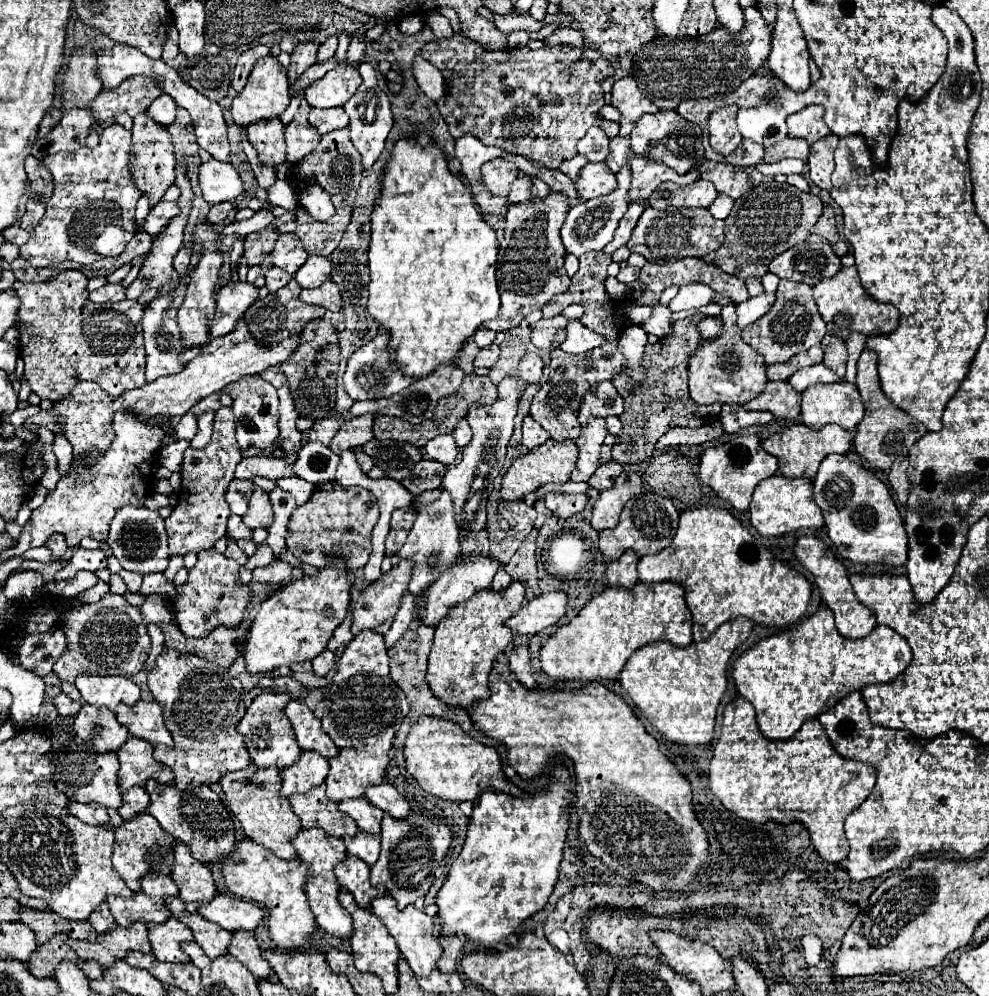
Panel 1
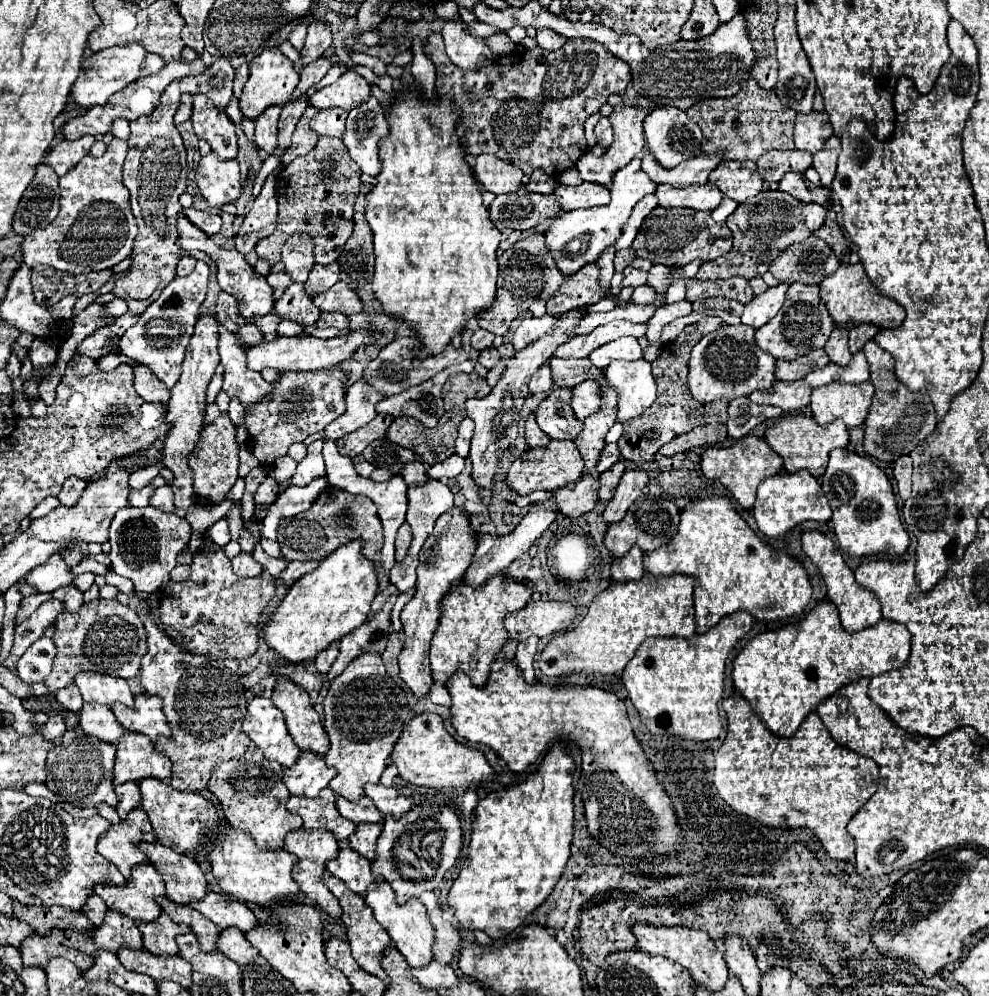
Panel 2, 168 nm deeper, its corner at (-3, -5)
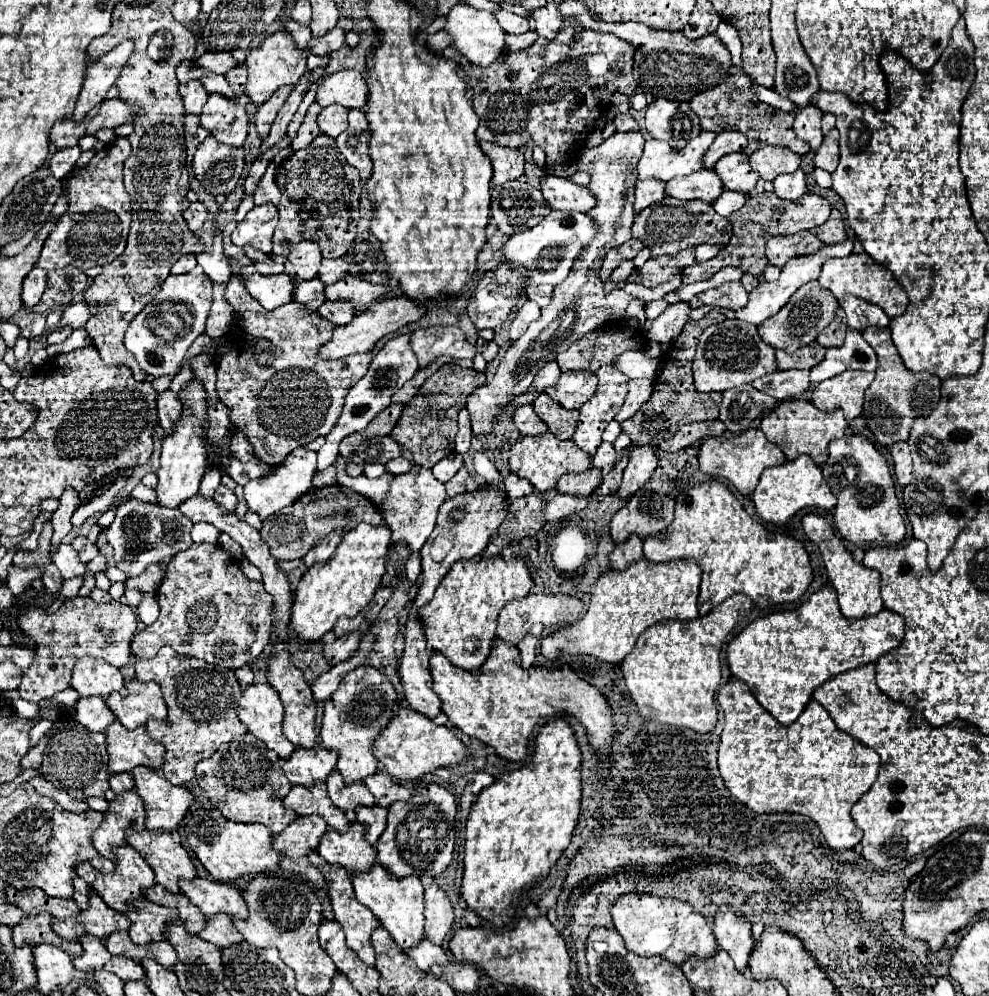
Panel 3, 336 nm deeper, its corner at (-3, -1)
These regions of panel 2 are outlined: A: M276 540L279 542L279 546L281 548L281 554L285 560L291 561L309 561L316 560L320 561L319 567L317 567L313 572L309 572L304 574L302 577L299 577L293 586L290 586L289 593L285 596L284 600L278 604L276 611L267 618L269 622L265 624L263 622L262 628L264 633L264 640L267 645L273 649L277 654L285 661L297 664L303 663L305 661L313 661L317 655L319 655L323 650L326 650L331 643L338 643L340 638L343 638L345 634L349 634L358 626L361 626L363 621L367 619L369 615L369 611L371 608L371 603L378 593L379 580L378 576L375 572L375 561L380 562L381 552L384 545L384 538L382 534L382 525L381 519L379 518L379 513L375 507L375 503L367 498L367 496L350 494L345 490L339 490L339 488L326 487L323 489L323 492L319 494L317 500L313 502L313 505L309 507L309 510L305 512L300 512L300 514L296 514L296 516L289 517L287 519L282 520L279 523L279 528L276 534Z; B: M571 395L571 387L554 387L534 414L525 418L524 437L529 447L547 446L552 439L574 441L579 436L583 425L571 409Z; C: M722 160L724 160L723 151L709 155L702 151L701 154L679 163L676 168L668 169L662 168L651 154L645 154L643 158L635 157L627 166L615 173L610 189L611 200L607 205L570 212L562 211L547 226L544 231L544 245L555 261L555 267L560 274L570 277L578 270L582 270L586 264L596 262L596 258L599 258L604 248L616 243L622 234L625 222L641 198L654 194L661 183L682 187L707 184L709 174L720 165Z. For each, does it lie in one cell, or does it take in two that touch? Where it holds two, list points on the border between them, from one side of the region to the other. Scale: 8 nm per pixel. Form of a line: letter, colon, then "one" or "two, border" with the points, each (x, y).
A: two, border (320, 561), (337, 547), (355, 538), (359, 539), (362, 543), (362, 553), (374, 561)
B: two, border (534, 414), (536, 423), (551, 439)
C: two, border (641, 158), (642, 169), (658, 184)

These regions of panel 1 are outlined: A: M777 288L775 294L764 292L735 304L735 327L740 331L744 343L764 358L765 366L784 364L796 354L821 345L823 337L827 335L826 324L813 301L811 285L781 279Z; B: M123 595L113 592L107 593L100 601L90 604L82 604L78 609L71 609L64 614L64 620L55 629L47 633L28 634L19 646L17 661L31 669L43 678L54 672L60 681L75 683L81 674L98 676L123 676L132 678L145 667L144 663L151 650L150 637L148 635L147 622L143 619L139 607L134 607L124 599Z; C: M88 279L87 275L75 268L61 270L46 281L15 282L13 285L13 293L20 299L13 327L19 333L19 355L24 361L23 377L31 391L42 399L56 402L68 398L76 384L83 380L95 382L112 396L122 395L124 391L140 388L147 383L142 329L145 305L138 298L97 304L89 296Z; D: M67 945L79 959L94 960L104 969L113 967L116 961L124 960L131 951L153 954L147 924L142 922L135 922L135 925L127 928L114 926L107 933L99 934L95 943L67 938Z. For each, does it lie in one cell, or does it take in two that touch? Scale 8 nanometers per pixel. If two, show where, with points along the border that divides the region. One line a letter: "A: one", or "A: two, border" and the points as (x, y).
A: two, border (775, 294), (776, 298), (768, 310), (751, 325), (744, 327), (740, 331)
B: two, border (58, 627), (63, 630), (66, 637), (67, 651), (52, 666), (53, 671)
C: one
D: one

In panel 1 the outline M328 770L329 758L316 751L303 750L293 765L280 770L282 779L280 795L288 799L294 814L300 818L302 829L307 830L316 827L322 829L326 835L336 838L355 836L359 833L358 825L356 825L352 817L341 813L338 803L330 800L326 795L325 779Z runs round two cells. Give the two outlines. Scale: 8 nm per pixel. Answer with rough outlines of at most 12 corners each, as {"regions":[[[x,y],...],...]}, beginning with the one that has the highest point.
{"regions":[[[303,750],[280,770],[281,797],[325,784],[329,758]],[[323,784],[287,797],[302,829],[336,838],[358,825],[327,797]]]}

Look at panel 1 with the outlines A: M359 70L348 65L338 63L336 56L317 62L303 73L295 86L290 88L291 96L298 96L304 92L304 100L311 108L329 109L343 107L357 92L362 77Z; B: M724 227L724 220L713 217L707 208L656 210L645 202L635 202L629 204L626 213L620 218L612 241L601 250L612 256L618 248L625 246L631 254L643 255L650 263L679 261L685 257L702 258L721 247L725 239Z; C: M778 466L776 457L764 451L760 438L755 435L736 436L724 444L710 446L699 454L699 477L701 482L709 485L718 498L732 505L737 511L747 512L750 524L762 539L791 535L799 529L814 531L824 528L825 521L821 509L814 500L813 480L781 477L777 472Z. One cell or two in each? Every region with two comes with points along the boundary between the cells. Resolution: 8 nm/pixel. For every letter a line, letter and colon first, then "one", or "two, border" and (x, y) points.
A: two, border (339, 64), (313, 81), (305, 90)
B: two, border (646, 203), (633, 226), (625, 246)
C: two, border (777, 473), (764, 478), (753, 489), (748, 512)

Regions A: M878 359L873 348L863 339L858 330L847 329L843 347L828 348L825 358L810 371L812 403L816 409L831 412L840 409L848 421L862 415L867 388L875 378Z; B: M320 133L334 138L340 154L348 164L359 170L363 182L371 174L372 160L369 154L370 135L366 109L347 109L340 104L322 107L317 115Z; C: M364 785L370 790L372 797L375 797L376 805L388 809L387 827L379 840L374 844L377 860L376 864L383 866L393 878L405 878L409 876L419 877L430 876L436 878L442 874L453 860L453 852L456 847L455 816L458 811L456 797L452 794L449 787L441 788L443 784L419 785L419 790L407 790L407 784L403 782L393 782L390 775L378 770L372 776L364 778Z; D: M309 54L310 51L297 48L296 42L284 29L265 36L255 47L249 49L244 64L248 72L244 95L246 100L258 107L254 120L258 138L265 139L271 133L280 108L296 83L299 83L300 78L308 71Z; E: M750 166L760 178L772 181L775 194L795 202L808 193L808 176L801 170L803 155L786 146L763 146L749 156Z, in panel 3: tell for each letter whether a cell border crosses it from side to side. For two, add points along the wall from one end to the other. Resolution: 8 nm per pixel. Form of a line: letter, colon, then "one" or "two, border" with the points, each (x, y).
A: two, border (874, 373), (872, 371), (850, 368), (837, 375), (827, 377), (815, 385)
B: two, border (349, 109), (347, 113), (347, 127), (334, 138)
C: two, border (413, 790), (407, 799), (396, 801), (388, 809)
D: two, border (292, 87), (290, 85), (282, 85), (258, 107)
E: two, border (799, 168), (788, 173), (780, 173), (772, 181)

